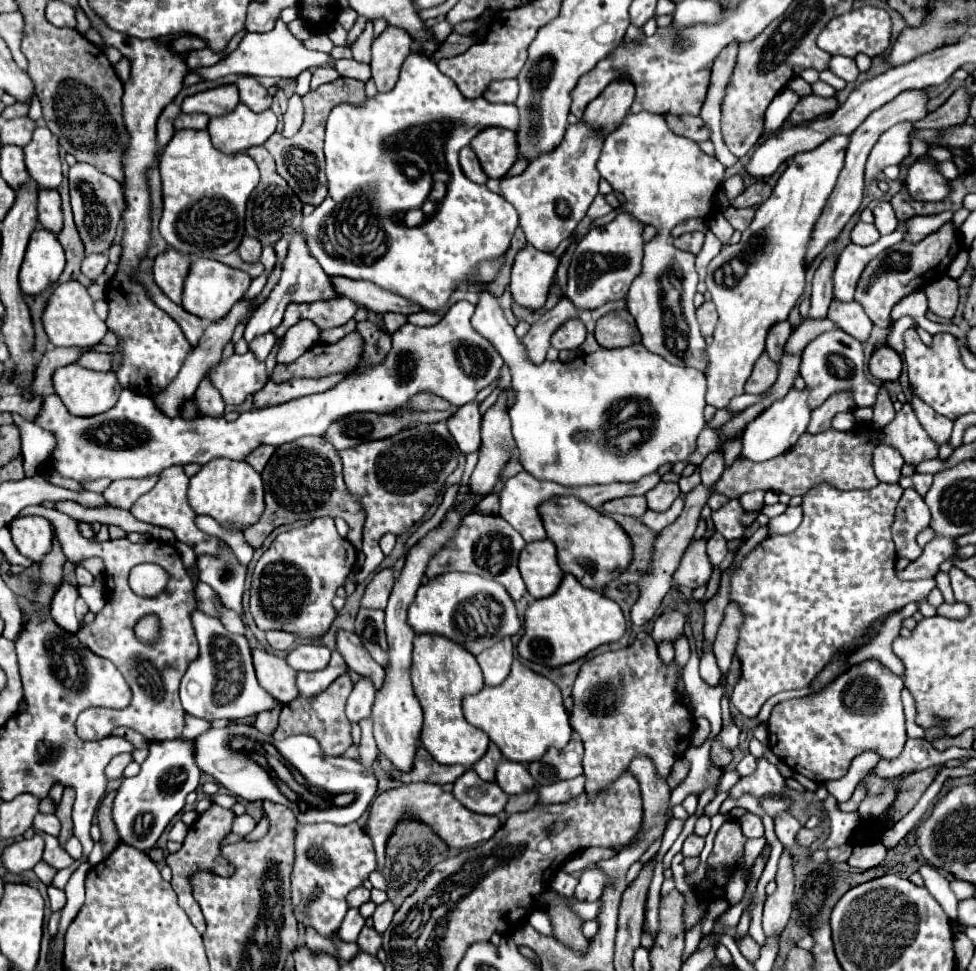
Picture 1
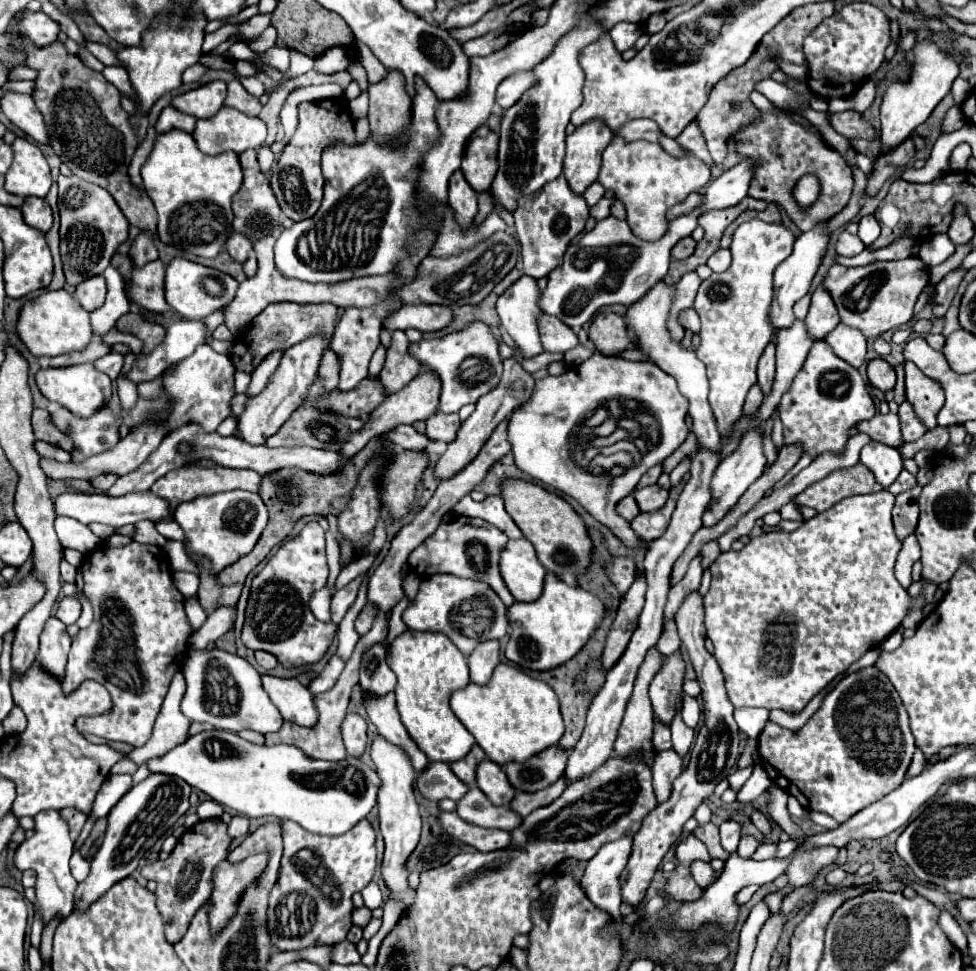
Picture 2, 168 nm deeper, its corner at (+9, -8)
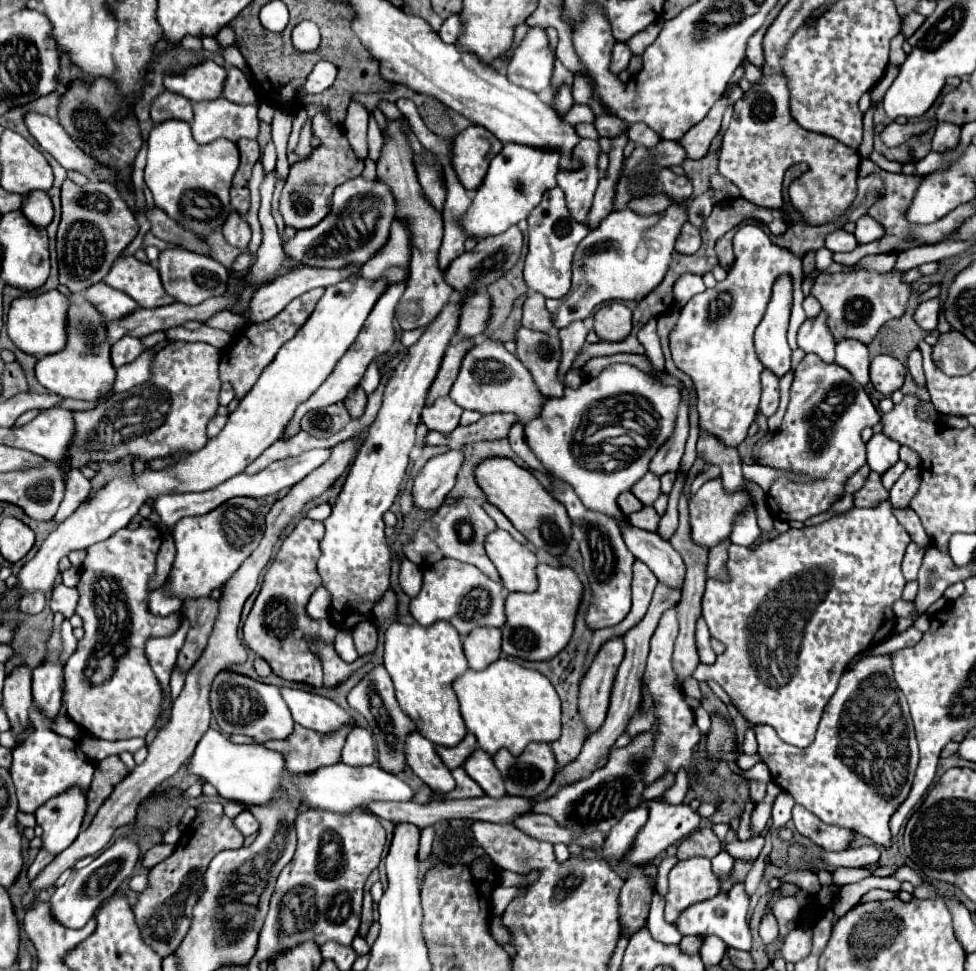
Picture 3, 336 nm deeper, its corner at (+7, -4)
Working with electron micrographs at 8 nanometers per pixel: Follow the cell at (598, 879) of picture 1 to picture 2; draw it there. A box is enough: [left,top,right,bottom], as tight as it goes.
[581,835,633,919]

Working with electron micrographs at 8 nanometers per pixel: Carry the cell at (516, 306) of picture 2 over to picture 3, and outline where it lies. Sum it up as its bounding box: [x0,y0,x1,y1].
[515,325,563,397]

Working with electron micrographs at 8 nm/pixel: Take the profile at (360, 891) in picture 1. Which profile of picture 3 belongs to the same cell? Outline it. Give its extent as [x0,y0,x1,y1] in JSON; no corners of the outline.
[359,893,373,937]

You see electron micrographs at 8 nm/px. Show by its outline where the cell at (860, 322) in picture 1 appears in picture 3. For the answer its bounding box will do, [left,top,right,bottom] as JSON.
[835,339,869,385]

